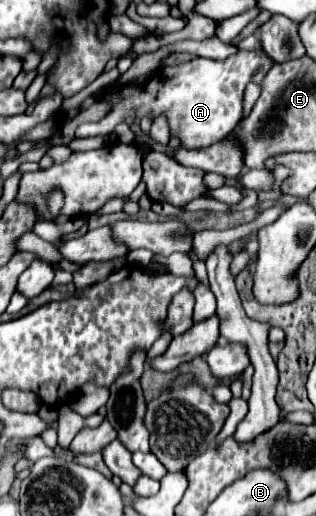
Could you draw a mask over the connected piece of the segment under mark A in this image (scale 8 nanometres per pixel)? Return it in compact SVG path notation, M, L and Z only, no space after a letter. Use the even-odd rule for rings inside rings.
M239 50L235 56L229 56L223 62L211 60L211 58L195 58L187 64L179 66L169 66L169 68L157 68L153 72L153 78L139 90L133 88L109 88L103 98L111 98L113 94L121 92L125 100L117 102L113 110L101 120L101 122L91 122L91 124L81 124L75 130L75 138L89 138L89 136L99 136L99 134L111 134L113 128L123 122L125 118L135 120L145 116L145 114L165 114L169 118L171 134L181 138L181 144L187 148L203 148L211 146L213 142L221 140L225 134L229 134L237 122L241 120L241 98L243 90L249 82L261 84L263 74L267 74L269 64L273 60L263 52L247 52Z

